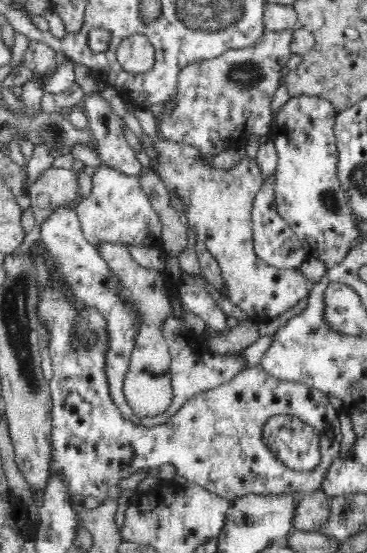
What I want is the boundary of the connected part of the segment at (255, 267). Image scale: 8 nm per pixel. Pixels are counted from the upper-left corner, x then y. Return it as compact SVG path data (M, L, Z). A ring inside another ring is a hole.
M137 109L134 116L139 121L142 133L151 139L151 143L157 151L156 172L159 173L161 181L167 185L167 189L173 195L183 199L187 227L191 227L197 233L197 237L205 243L209 253L216 259L225 282L224 287L229 292L228 299L243 310L248 318L254 320L257 325L294 308L308 293L307 288L310 284L306 277L299 268L281 269L265 263L257 256L253 247L252 207L263 183L260 163L255 161L255 158L242 157L241 163L233 169L227 169L227 171L215 169L215 167L211 167L211 154L205 154L201 150L197 150L196 147L184 143L167 141L165 138L159 139L157 120L150 110Z

